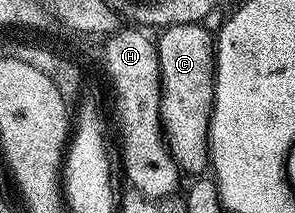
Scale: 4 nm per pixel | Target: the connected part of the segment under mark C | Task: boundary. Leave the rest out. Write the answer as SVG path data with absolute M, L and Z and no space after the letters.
M203 23L198 24L175 24L169 28L163 29L159 33L156 40L156 53L158 54L158 62L160 63L160 127L164 130L164 139L172 157L176 159L176 166L181 173L187 174L189 177L196 178L201 174L207 173L210 168L210 157L208 155L208 127L212 124L212 103L214 102L214 86L216 85L216 41L213 33L208 33L204 29Z

